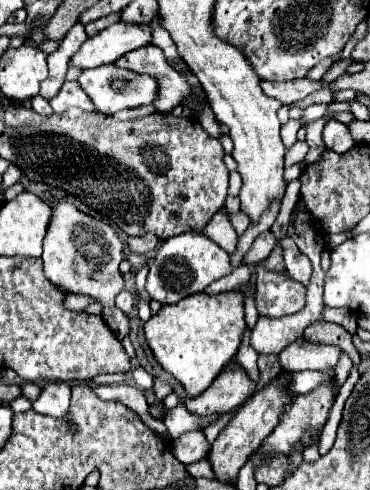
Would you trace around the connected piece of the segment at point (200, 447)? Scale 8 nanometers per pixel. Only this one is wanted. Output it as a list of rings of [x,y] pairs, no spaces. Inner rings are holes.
[[[185,432],[183,436],[171,442],[171,452],[181,464],[191,464],[207,456],[209,444],[203,432]]]

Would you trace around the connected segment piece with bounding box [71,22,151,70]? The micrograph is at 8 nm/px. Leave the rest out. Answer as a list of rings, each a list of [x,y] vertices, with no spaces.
[[[117,22],[97,32],[93,38],[87,38],[87,42],[79,48],[79,52],[73,54],[71,66],[85,70],[85,68],[97,68],[103,64],[113,64],[125,52],[131,52],[145,44],[151,44],[149,26]]]

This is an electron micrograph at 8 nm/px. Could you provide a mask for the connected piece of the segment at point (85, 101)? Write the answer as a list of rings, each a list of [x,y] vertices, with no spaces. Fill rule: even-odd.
[[[65,82],[61,86],[61,90],[57,92],[57,96],[49,100],[49,104],[51,104],[55,114],[63,114],[65,110],[69,110],[73,106],[77,106],[81,110],[87,110],[87,112],[95,110],[93,102],[89,100],[89,96],[81,90],[81,86],[77,82]]]

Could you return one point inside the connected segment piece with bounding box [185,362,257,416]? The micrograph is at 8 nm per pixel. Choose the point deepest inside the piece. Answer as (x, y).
(233, 386)

